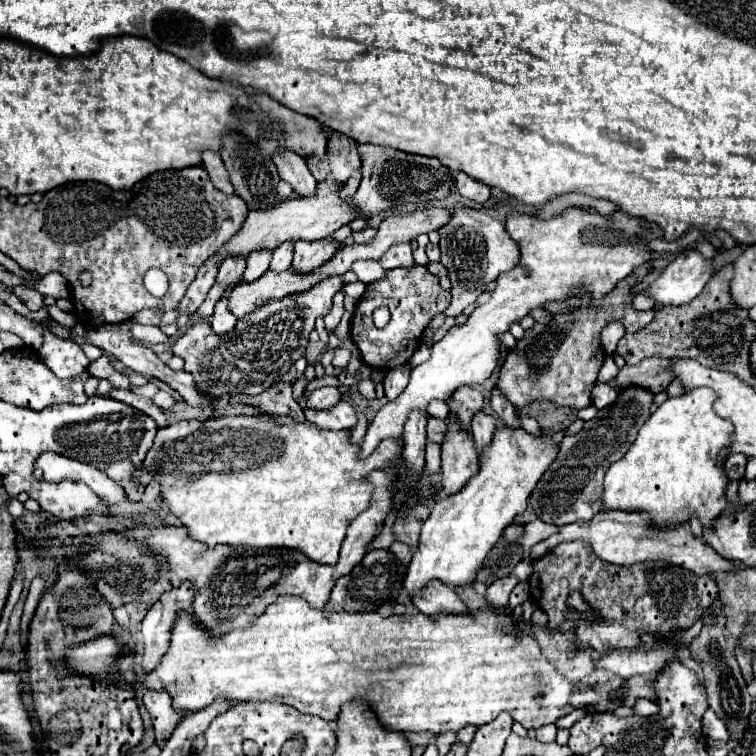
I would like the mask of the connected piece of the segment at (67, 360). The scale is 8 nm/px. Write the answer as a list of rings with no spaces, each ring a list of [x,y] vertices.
[[[46,331],[46,339],[38,349],[38,357],[60,379],[82,375],[90,365],[90,359],[84,355],[80,345],[74,343],[74,339],[58,339],[50,335],[50,331]]]

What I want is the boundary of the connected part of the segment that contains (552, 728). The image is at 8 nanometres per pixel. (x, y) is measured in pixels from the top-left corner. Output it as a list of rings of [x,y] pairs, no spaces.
[[[554,723],[542,725],[542,727],[536,729],[536,739],[542,741],[542,743],[552,743],[556,739],[556,731],[558,731],[558,727]]]

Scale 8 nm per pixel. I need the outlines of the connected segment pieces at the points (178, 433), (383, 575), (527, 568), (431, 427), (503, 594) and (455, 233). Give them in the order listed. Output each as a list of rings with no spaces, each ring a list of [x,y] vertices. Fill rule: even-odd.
[[[238,415],[238,417],[216,417],[216,419],[212,417],[212,419],[204,419],[204,421],[198,421],[198,419],[194,419],[194,421],[180,421],[180,423],[174,423],[170,427],[164,427],[164,429],[160,429],[156,433],[154,443],[150,447],[150,453],[146,453],[144,469],[148,473],[152,473],[154,477],[160,475],[160,495],[162,495],[162,501],[166,501],[168,511],[182,521],[182,525],[188,529],[190,539],[202,541],[208,549],[214,549],[216,545],[228,545],[228,547],[290,547],[290,549],[302,551],[308,559],[312,559],[316,563],[330,563],[330,565],[334,565],[338,561],[340,545],[342,545],[342,541],[346,537],[348,523],[360,511],[364,511],[370,505],[372,487],[370,487],[370,483],[366,483],[364,477],[372,469],[382,467],[384,463],[392,463],[396,473],[400,473],[400,465],[404,463],[402,461],[402,445],[398,441],[392,441],[392,439],[382,441],[380,447],[370,457],[366,457],[364,461],[358,461],[356,459],[358,445],[350,445],[348,437],[350,437],[350,431],[326,431],[326,429],[316,427],[310,421],[296,423],[296,421],[288,419],[288,417],[270,417],[270,415]],[[234,435],[240,435],[240,439],[244,439],[242,447],[236,445],[238,441],[234,439]]]
[[[372,549],[366,553],[362,563],[358,563],[352,569],[350,575],[344,575],[336,581],[326,607],[330,609],[340,607],[342,611],[348,611],[348,613],[364,613],[364,611],[376,611],[384,603],[396,603],[402,591],[406,569],[408,567],[392,551]]]
[[[532,559],[520,561],[520,563],[514,567],[514,571],[512,571],[512,575],[514,575],[518,581],[526,581],[526,579],[530,577],[530,573],[532,573]]]
[[[430,419],[428,421],[428,441],[434,441],[434,443],[442,443],[444,437],[448,433],[448,423],[444,419]]]
[[[504,577],[504,579],[498,579],[494,581],[488,591],[486,591],[486,601],[492,609],[500,611],[500,609],[506,609],[508,605],[508,595],[512,593],[512,589],[516,587],[516,579],[514,577]]]
[[[456,205],[450,223],[446,223],[440,229],[440,251],[442,259],[440,263],[448,269],[448,277],[452,281],[452,303],[444,311],[450,317],[460,315],[468,305],[472,305],[486,289],[490,281],[494,281],[498,275],[514,269],[520,263],[520,247],[512,241],[512,237],[506,233],[504,225],[478,211],[464,205]]]

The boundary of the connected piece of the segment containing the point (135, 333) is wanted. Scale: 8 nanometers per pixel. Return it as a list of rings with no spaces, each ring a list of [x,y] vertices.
[[[128,321],[128,327],[130,327],[130,335],[134,341],[140,341],[140,343],[168,343],[168,335],[164,335],[160,331],[160,327],[154,327],[154,325],[140,325],[138,321]]]

